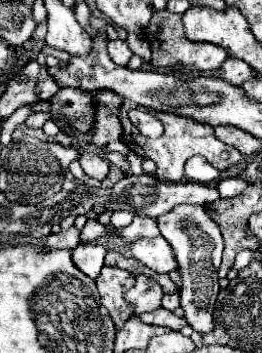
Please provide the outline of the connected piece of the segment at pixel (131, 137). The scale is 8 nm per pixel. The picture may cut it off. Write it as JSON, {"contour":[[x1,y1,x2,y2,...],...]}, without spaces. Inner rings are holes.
{"contour":[[127,101,121,105,121,109,119,109,119,121,121,121,121,125,123,125,123,141,133,149,133,153,137,153,137,155,141,155,141,157,149,157,149,159,153,159,155,163,157,163,157,171,155,171,155,177,159,179,159,181,179,181,181,177,183,177,183,165,185,165,185,161,189,159,189,157,193,157,193,155,201,155,201,157,205,157,213,167,217,167,219,171,223,171,223,169,227,169,227,167,231,167,231,165,235,165,235,163,239,163,241,159,243,159,243,155,235,149,235,147,231,147,231,145,223,145,217,137,215,137,215,133,213,133,213,129,209,127,209,125,203,125,203,123,195,123,193,119,187,119,187,117,179,117,179,115,173,115,173,113,161,113,161,111,149,111,151,115,155,115,161,123,163,123,163,127,165,127,165,133,159,137,159,139,147,139,147,137,143,137,133,125,125,125,125,121,127,121]]}

